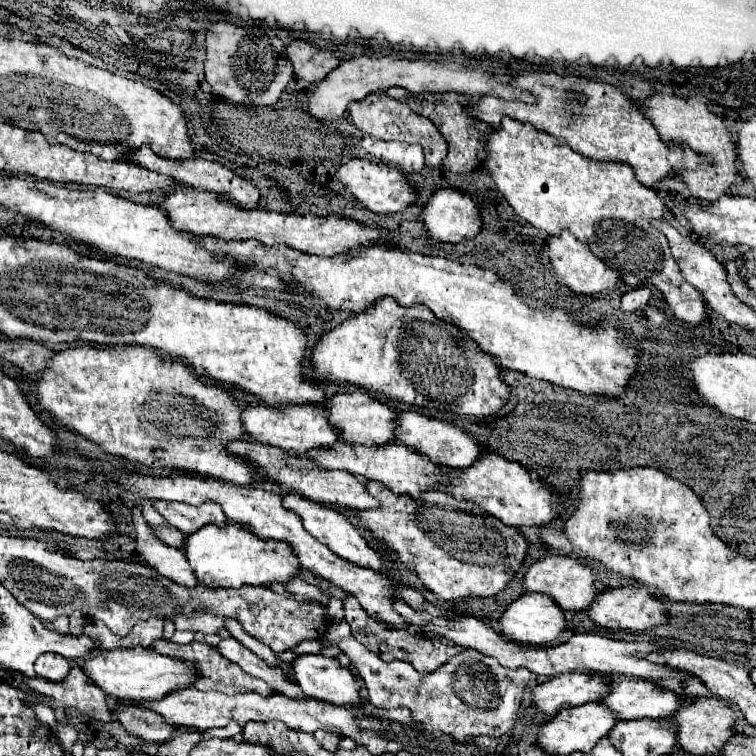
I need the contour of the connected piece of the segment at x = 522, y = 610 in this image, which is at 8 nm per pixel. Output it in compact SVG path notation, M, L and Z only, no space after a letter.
M525 593L517 601L513 601L503 613L501 623L503 623L503 635L519 645L547 645L567 629L565 611L557 607L557 603L545 593Z

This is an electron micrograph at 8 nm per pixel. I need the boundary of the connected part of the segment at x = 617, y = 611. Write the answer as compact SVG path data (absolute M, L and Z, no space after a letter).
M645 587L607 589L607 591L603 591L597 597L597 601L593 603L593 607L587 609L587 613L591 615L591 619L595 623L599 623L605 629L613 629L613 631L621 631L621 629L643 631L643 629L651 629L651 627L663 625L669 619L669 611L665 609L665 605Z

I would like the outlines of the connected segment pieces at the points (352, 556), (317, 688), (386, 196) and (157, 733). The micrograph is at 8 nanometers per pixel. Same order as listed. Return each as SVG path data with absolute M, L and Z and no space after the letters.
M285 493L285 495L283 495L283 507L289 509L289 511L293 511L295 515L299 515L301 521L303 521L305 531L309 531L319 543L327 545L335 555L339 555L339 557L343 557L343 559L347 559L347 561L351 561L351 563L357 563L357 565L361 565L361 567L369 567L369 569L381 571L381 559L379 559L379 555L367 545L367 541L365 541L365 539L359 535L359 531L347 521L347 517L339 515L339 511L329 509L329 507L325 507L325 505L321 505L321 503L309 501L307 497L303 497L303 495L299 495L299 493Z
M301 655L297 661L293 661L293 671L297 675L301 691L313 699L325 699L327 703L349 705L349 707L363 705L363 697L359 695L361 685L357 683L357 677L353 675L351 667L343 667L337 659L323 655Z
M351 159L349 163L341 165L337 171L339 181L373 213L399 213L405 211L409 205L415 205L417 201L417 187L413 187L401 169L373 163L367 159Z
M125 703L125 713L115 713L115 715L129 733L137 735L147 743L165 743L175 731L175 725L169 725L159 713L143 709L139 705Z

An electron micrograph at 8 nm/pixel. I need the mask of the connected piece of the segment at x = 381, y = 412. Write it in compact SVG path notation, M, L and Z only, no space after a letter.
M341 393L331 397L331 403L327 405L327 415L329 419L333 419L333 423L337 423L337 427L341 427L345 431L345 441L351 443L359 443L359 445L389 445L395 439L395 427L397 427L397 411L389 405L379 403L377 399L369 397L367 393Z

